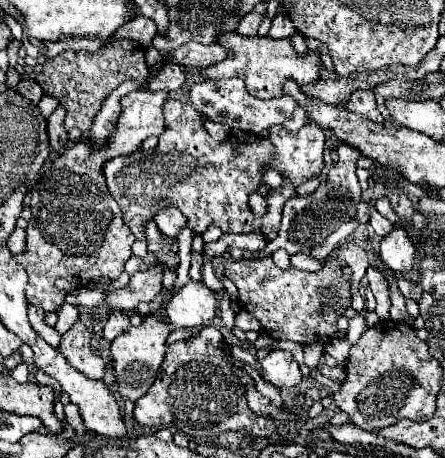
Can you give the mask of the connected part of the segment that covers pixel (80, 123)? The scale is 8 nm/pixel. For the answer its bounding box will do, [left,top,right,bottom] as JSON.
[37,40,147,130]

